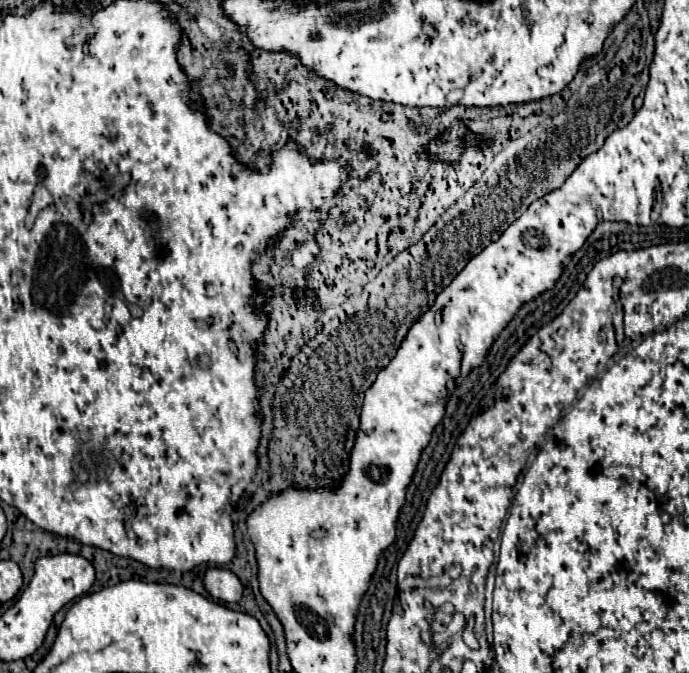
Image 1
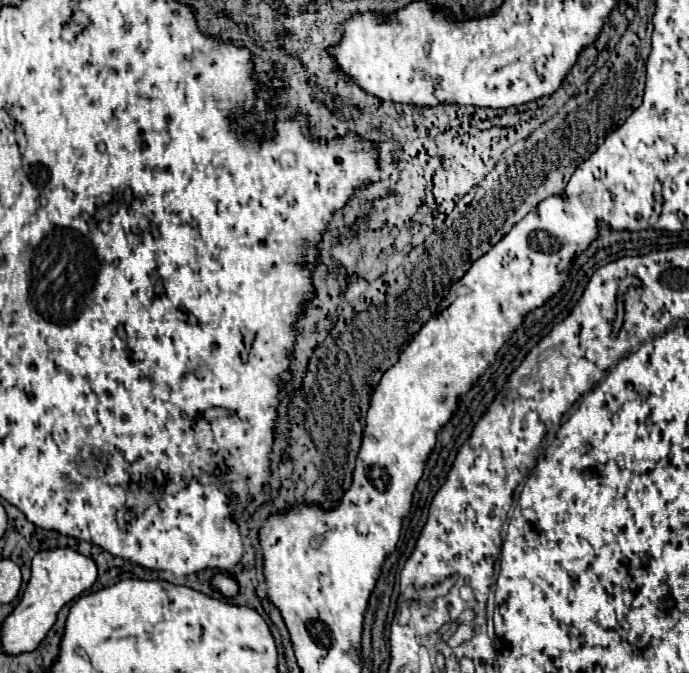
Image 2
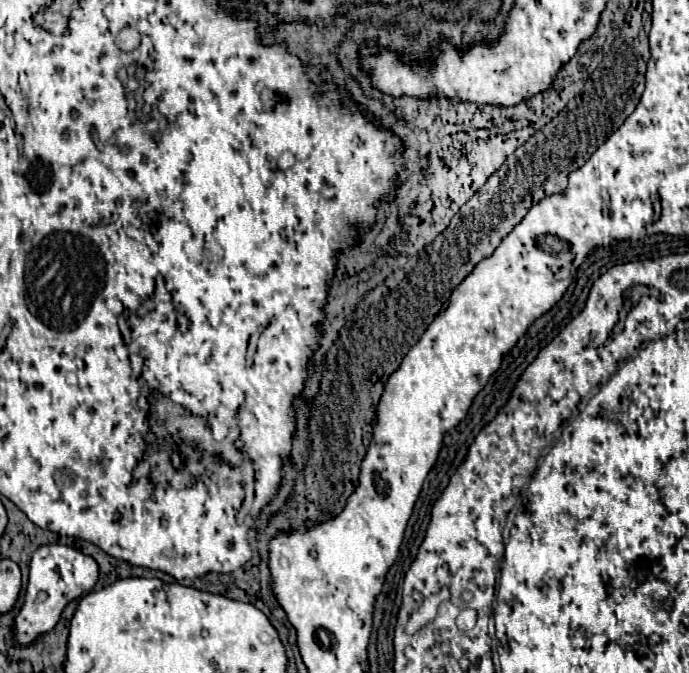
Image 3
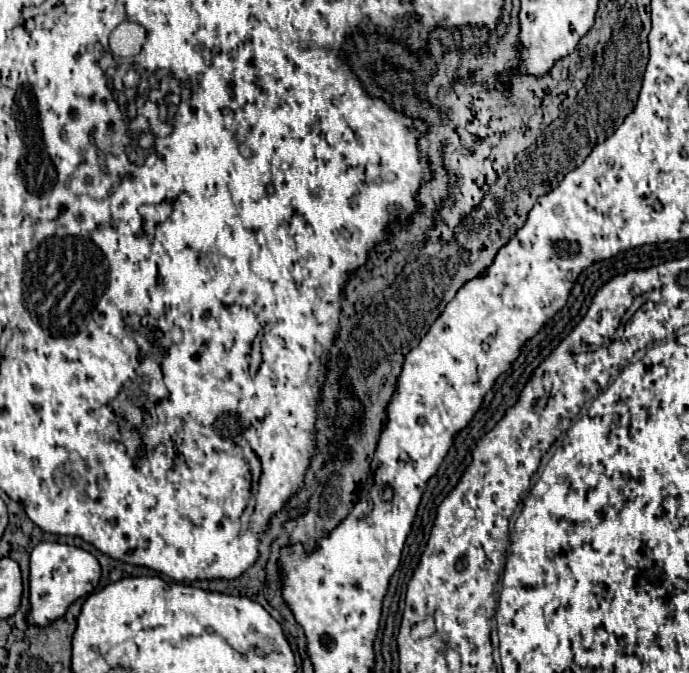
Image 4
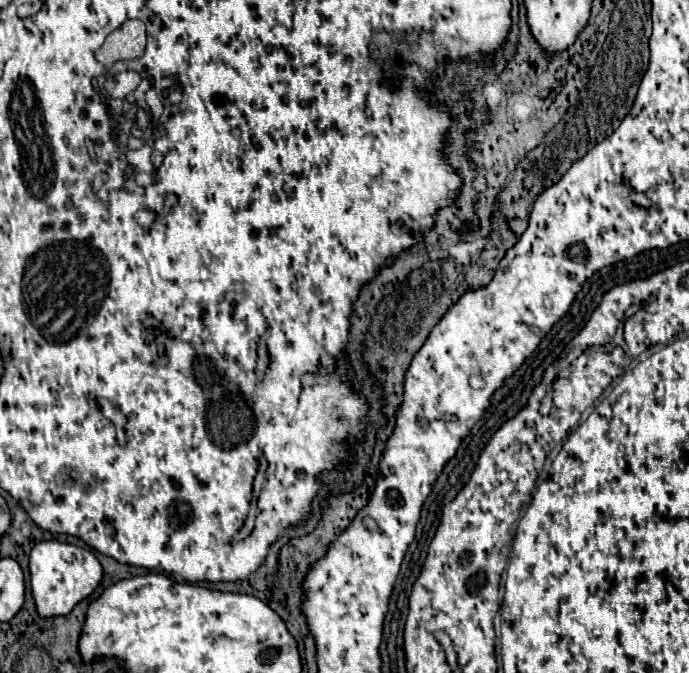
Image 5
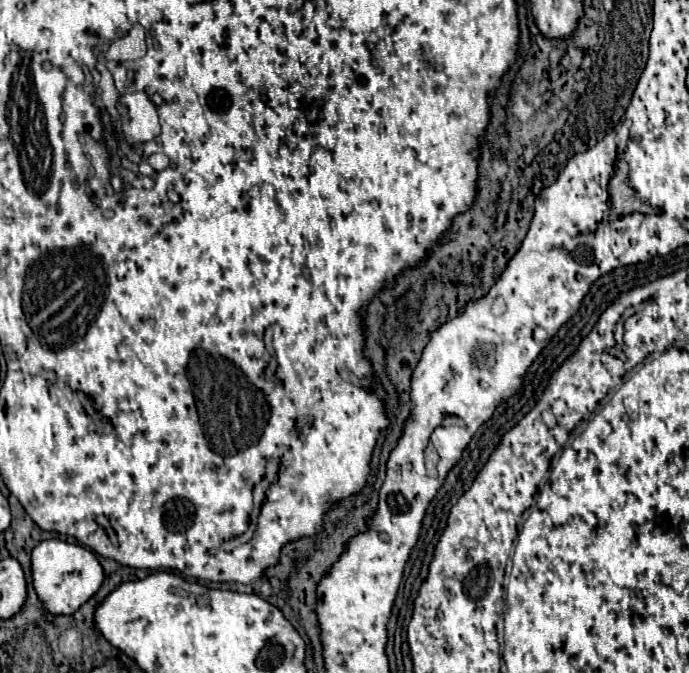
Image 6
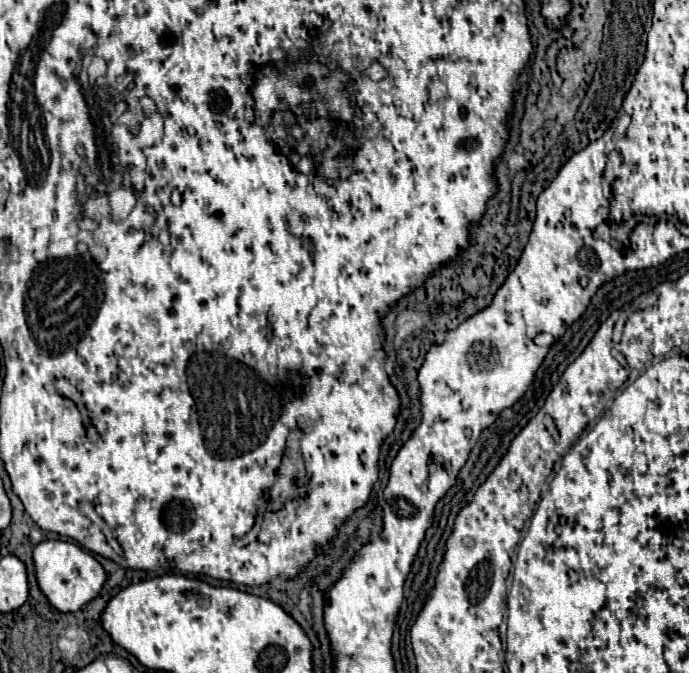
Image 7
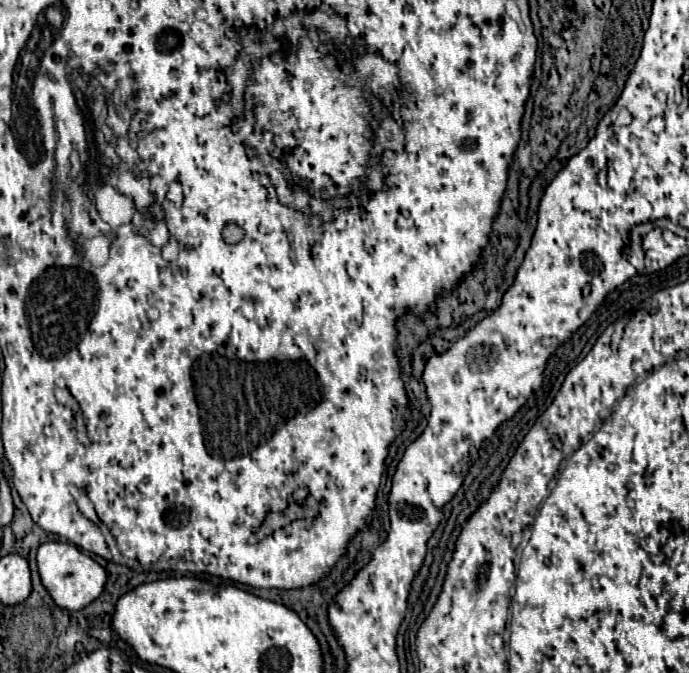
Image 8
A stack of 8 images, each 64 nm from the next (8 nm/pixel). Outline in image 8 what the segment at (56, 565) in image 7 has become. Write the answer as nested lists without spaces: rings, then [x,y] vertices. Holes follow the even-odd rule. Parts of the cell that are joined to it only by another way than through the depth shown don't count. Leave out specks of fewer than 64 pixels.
[[[46,542],[38,548],[38,572],[44,588],[56,602],[56,606],[64,610],[82,610],[92,600],[100,596],[106,584],[106,570],[92,560],[88,554],[84,554],[78,546],[68,542]]]

